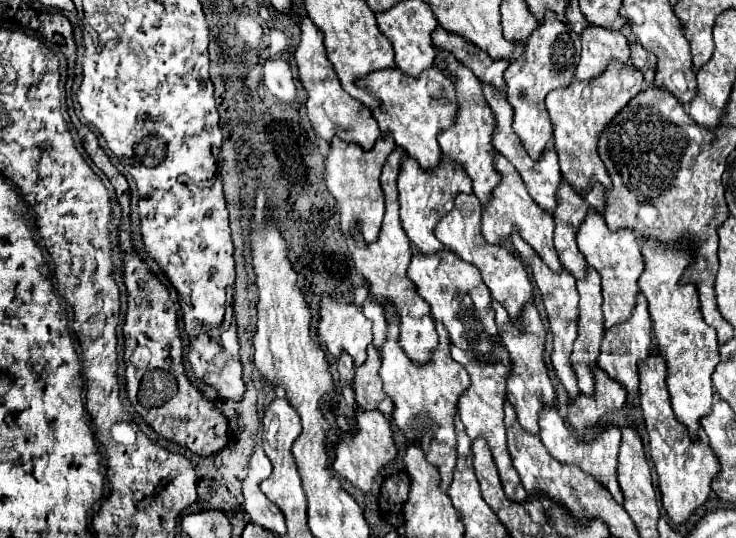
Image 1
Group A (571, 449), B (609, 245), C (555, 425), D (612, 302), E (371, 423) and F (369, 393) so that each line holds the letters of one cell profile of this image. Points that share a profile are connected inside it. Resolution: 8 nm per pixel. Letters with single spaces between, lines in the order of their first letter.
A C
B D
E
F

